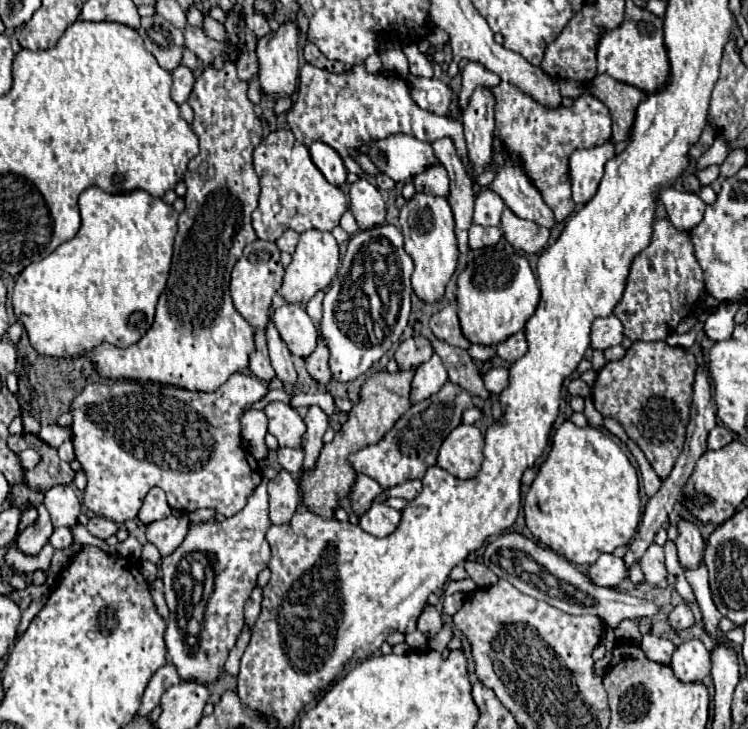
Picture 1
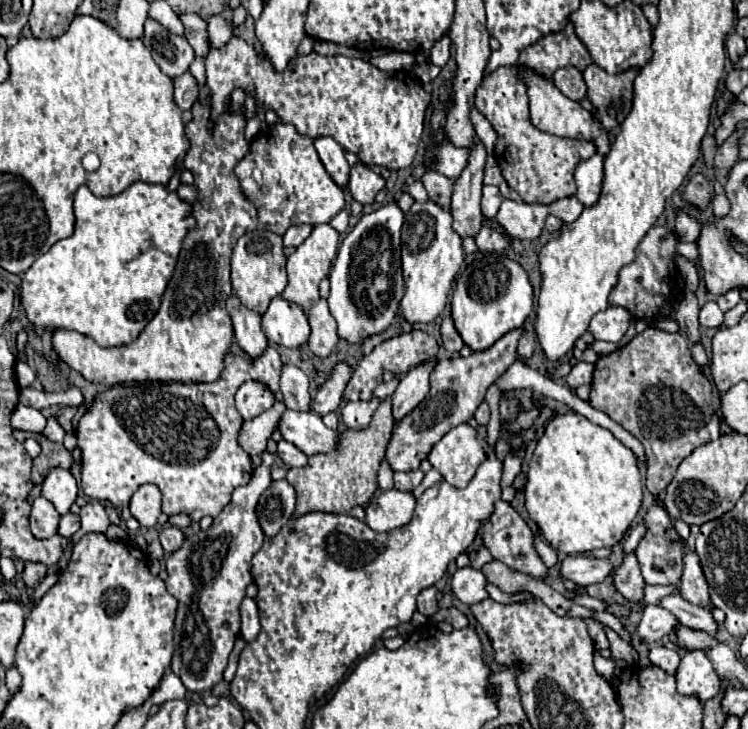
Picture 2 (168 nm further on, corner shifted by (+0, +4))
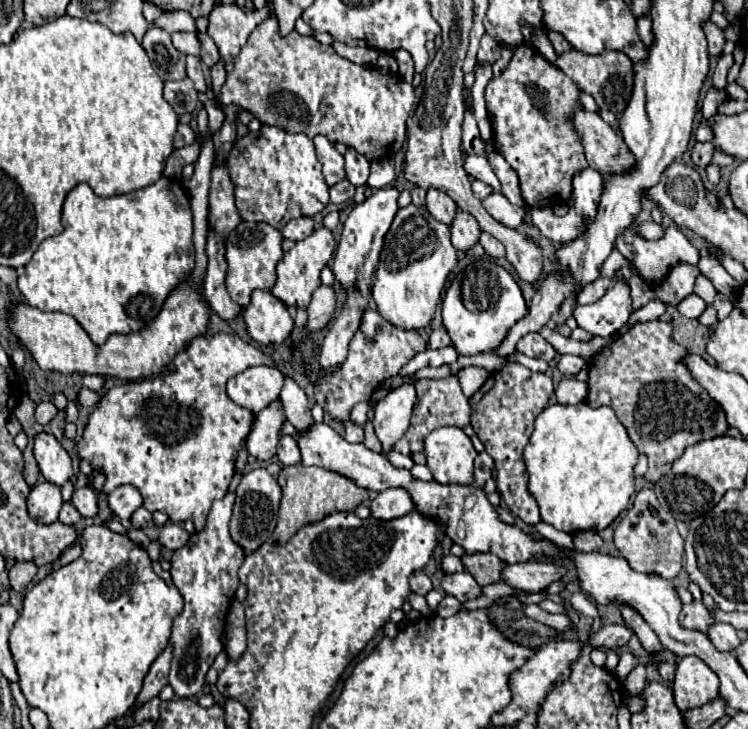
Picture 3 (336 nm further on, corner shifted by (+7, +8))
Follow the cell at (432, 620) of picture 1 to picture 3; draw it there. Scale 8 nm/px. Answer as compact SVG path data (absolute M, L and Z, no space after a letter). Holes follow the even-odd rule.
M415 571L409 579L409 585L411 585L411 591L419 595L425 595L427 591L431 591L431 579L423 571Z

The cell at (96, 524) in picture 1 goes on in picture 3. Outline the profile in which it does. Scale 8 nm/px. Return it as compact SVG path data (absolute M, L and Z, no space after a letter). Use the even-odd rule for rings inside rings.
M91 485L75 489L71 503L77 507L81 517L95 517L97 515L97 495Z

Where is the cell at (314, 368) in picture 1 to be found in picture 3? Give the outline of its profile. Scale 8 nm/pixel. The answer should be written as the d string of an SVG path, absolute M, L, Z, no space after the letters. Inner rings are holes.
M321 285L321 287L313 293L313 299L311 299L309 307L307 307L307 315L309 315L307 327L309 327L311 331L325 329L327 323L333 319L335 307L337 307L335 287L331 287L331 285Z

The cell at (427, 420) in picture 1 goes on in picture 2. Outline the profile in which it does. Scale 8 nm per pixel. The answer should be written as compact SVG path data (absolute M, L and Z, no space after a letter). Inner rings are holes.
M522 329L508 331L500 337L492 347L472 353L468 359L464 357L448 357L440 359L432 377L430 377L430 393L426 399L404 419L400 419L394 427L392 439L388 443L386 461L392 465L392 471L416 471L420 463L428 457L430 449L454 427L466 423L478 405L484 401L486 389L518 359L516 345Z

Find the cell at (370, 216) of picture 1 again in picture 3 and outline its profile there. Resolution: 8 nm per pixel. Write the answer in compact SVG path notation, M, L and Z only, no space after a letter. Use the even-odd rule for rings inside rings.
M349 147L345 153L345 171L347 171L347 179L355 187L365 185L369 177L369 161L363 155L359 155L353 147Z

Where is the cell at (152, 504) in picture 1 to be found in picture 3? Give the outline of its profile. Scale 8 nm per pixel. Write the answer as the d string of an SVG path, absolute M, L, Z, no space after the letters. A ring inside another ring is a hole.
M123 485L107 495L107 505L121 521L127 521L131 513L143 505L143 497L133 485Z

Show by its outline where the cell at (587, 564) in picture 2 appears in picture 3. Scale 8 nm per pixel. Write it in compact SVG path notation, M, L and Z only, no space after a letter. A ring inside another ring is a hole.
M525 561L503 567L503 583L519 591L541 591L547 589L565 573L563 565L555 561Z

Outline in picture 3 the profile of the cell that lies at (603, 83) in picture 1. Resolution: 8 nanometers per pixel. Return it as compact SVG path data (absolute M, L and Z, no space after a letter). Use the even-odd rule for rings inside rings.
M571 49L563 55L557 57L555 65L567 75L571 77L581 91L589 93L597 105L601 109L613 111L615 115L621 115L631 99L631 91L633 91L633 61L623 55L621 51L603 51L603 55L587 55L581 53L577 49Z

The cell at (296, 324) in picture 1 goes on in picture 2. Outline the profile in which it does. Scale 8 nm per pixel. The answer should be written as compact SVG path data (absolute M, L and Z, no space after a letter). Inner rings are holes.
M274 297L262 315L262 329L270 343L284 347L300 347L308 343L310 325L302 307L282 297Z

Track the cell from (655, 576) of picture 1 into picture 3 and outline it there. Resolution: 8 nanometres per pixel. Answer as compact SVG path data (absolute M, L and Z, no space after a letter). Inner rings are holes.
M643 487L637 493L633 507L627 511L627 515L617 525L615 547L619 549L621 557L625 557L635 571L643 571L643 573L653 571L667 579L673 579L681 571L683 539L677 531L677 523L673 519L673 515L669 511L663 511L663 507L659 505L657 495L651 487Z

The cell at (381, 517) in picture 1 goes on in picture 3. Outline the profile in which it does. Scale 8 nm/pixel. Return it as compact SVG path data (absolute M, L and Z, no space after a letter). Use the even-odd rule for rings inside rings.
M385 489L381 491L373 503L371 513L375 519L397 519L413 511L413 501L405 489Z

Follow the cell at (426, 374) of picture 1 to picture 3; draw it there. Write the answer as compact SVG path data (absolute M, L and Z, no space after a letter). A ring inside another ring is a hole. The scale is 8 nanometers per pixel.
M401 385L397 389L391 389L389 395L381 403L377 403L373 425L375 425L375 435L381 441L383 453L389 453L393 449L393 443L405 435L413 403L415 403L413 385Z

